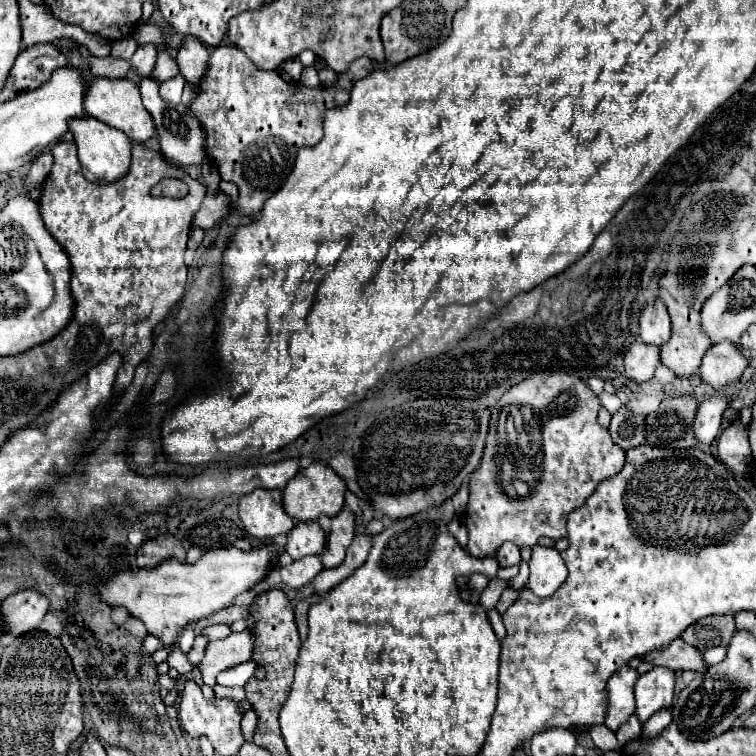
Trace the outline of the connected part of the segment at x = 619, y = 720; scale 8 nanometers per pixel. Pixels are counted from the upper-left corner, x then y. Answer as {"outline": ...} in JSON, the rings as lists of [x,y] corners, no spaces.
{"outline":[[[622,665],[608,681],[608,713],[606,727],[618,731],[618,727],[630,719],[634,713],[634,683],[638,681],[638,671],[630,665]]]}

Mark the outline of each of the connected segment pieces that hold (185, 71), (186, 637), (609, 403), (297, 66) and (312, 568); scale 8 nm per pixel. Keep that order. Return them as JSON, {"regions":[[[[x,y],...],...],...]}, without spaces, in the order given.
{"regions":[[[[188,37],[178,49],[176,63],[178,63],[180,73],[186,77],[186,81],[196,85],[200,81],[200,77],[204,75],[204,71],[206,71],[208,57],[210,57],[208,47],[202,41]]],[[[186,627],[182,633],[180,633],[180,637],[178,637],[178,645],[180,645],[180,649],[186,653],[186,651],[190,651],[190,647],[192,647],[192,643],[194,643],[194,631],[192,631],[192,627]]],[[[602,393],[598,399],[600,399],[602,407],[606,407],[606,409],[608,409],[612,415],[614,415],[614,413],[618,413],[618,411],[622,409],[622,401],[620,401],[616,395],[608,395],[608,393]]],[[[290,57],[288,61],[284,61],[284,65],[280,65],[278,71],[284,77],[284,81],[298,81],[302,73],[302,63],[298,57]]],[[[304,557],[304,559],[278,567],[282,583],[292,589],[300,589],[300,587],[308,585],[320,573],[320,569],[322,569],[320,557]]]]}

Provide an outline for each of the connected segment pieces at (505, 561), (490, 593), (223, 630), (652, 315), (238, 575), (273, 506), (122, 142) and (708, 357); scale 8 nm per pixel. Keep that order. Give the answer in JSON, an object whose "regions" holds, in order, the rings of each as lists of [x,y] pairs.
{"regions":[[[[504,543],[498,551],[496,551],[496,559],[500,563],[500,567],[514,567],[520,565],[520,549],[514,543]]],[[[490,579],[488,587],[480,595],[480,603],[486,609],[496,609],[496,603],[498,603],[498,599],[500,599],[500,595],[502,595],[504,589],[506,589],[506,581],[502,581],[502,579]]],[[[208,625],[208,627],[202,631],[202,635],[204,635],[208,641],[212,641],[212,639],[222,639],[222,637],[230,635],[230,629],[228,629],[228,625]]],[[[656,299],[654,303],[646,305],[640,315],[640,339],[650,345],[664,345],[670,339],[670,315],[666,305]]],[[[268,543],[250,551],[236,547],[210,549],[192,565],[172,559],[164,561],[156,569],[116,573],[106,585],[100,587],[100,597],[104,597],[108,605],[126,607],[134,617],[144,621],[148,633],[160,637],[168,647],[176,643],[180,629],[188,623],[230,607],[238,595],[254,589],[254,585],[260,583],[272,569],[272,561],[278,563],[282,553],[284,547],[278,543]]],[[[256,489],[240,497],[240,519],[248,535],[258,539],[274,539],[276,535],[290,533],[294,519],[282,509],[282,493],[270,489]]],[[[82,117],[82,119],[72,119],[70,121],[70,131],[74,133],[74,141],[78,147],[78,159],[82,163],[82,173],[88,177],[88,181],[118,181],[120,177],[126,177],[130,169],[130,149],[132,143],[126,137],[126,133],[96,121],[94,117]]],[[[722,341],[718,345],[712,345],[704,355],[700,365],[700,377],[712,389],[720,391],[728,383],[740,379],[746,365],[748,359],[740,353],[740,349],[730,341]]]]}

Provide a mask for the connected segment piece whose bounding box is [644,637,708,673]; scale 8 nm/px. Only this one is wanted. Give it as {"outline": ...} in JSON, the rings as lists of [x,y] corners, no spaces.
{"outline":[[[680,637],[676,641],[672,641],[666,649],[652,651],[652,653],[644,655],[644,661],[650,661],[660,667],[668,667],[672,671],[700,673],[702,669],[708,669],[708,663],[702,659],[702,653],[696,647],[684,643]]]}

